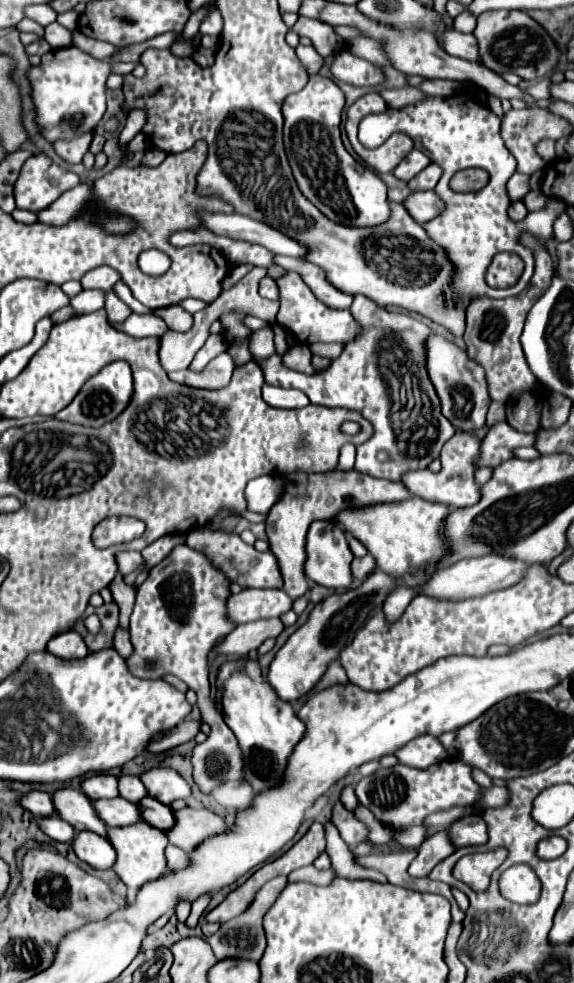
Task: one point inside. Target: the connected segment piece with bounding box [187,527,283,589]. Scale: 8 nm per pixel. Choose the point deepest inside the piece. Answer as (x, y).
(242, 563)

